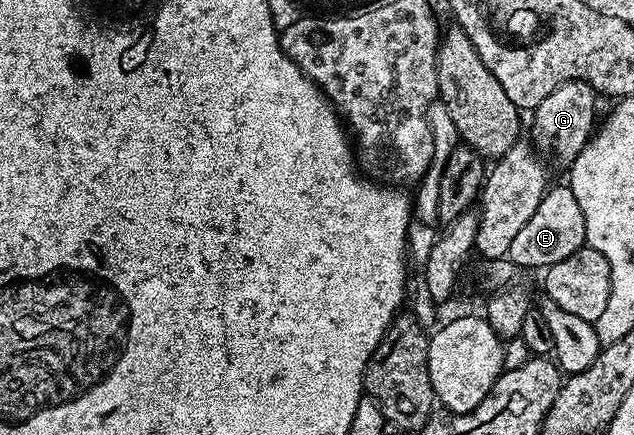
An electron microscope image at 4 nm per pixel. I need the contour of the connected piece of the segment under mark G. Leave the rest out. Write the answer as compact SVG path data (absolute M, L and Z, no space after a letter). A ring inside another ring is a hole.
M568 81L555 87L555 91L551 91L551 95L547 95L547 99L543 99L543 103L539 103L539 107L531 113L531 117L534 117L536 148L541 151L543 148L550 149L562 167L572 165L573 160L585 150L594 136L595 126L598 124L597 101L599 95L593 90L591 83L586 81Z

